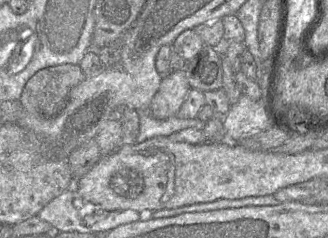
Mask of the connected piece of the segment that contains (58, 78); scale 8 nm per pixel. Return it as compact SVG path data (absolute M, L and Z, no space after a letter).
M61 64L39 70L25 84L19 103L26 112L54 117L63 111L71 90L85 77L79 65Z

